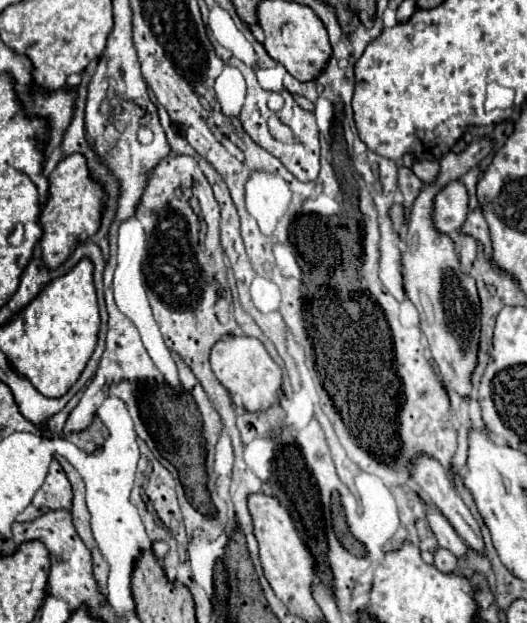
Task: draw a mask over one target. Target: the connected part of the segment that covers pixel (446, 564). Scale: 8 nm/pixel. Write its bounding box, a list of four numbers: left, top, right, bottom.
[434,548,458,572]

